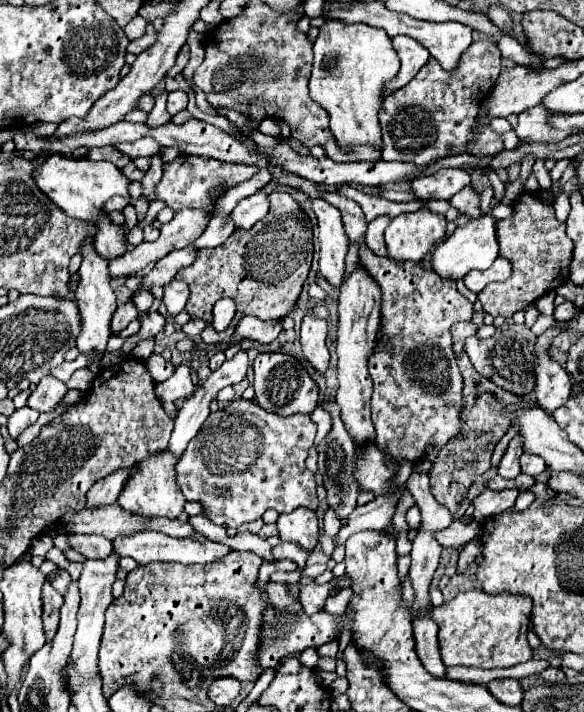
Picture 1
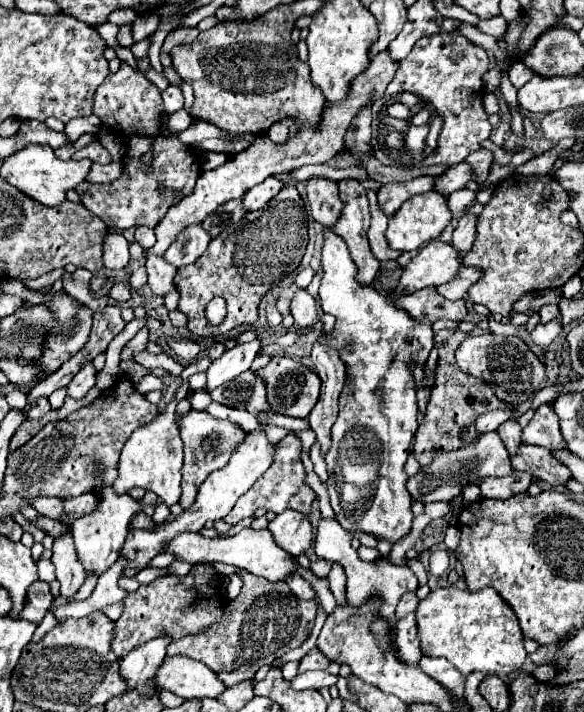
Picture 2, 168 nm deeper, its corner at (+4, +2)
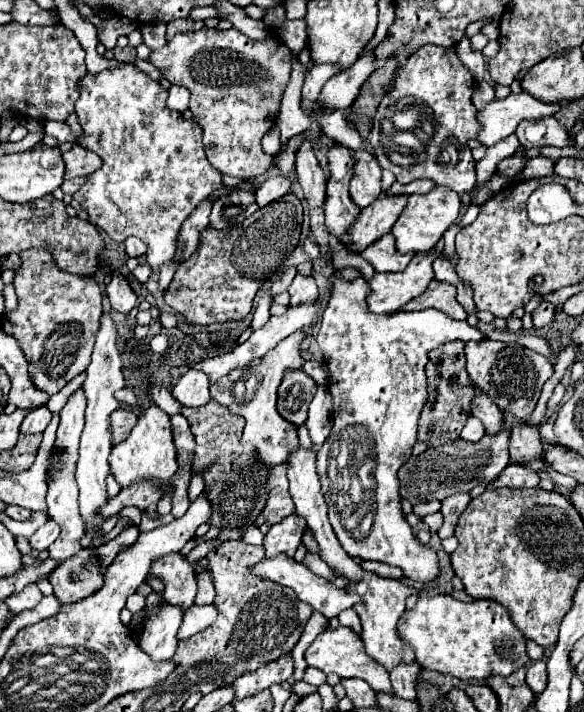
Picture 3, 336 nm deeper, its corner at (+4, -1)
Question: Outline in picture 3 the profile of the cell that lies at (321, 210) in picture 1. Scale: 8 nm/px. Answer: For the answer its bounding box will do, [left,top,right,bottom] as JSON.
[317,276,485,582]

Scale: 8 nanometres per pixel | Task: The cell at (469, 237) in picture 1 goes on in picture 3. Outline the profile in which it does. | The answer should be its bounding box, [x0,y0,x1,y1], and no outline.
[367,254,435,314]

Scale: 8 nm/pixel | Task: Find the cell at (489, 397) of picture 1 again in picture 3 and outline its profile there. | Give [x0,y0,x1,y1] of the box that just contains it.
[417,340,475,448]

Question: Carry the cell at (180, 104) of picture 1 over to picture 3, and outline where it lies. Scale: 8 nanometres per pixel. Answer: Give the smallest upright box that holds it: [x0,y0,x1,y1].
[167,86,189,112]

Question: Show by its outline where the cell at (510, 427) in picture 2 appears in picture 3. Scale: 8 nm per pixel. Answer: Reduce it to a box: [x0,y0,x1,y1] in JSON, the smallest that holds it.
[473,388,503,434]

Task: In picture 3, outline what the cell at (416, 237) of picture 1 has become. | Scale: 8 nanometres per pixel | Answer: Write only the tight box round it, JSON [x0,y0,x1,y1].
[391,186,461,254]

